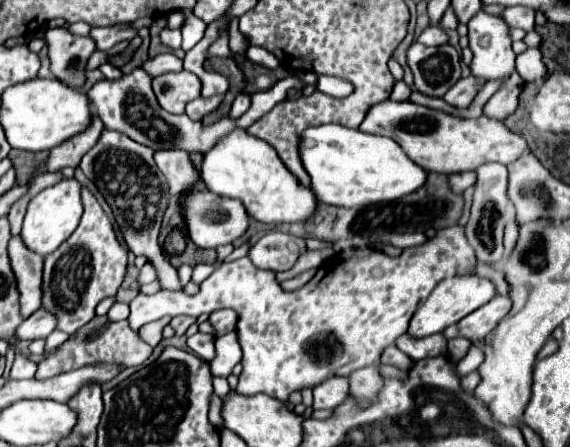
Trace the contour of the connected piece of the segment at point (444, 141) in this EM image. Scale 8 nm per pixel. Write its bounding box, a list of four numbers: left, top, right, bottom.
[359,100,527,176]

